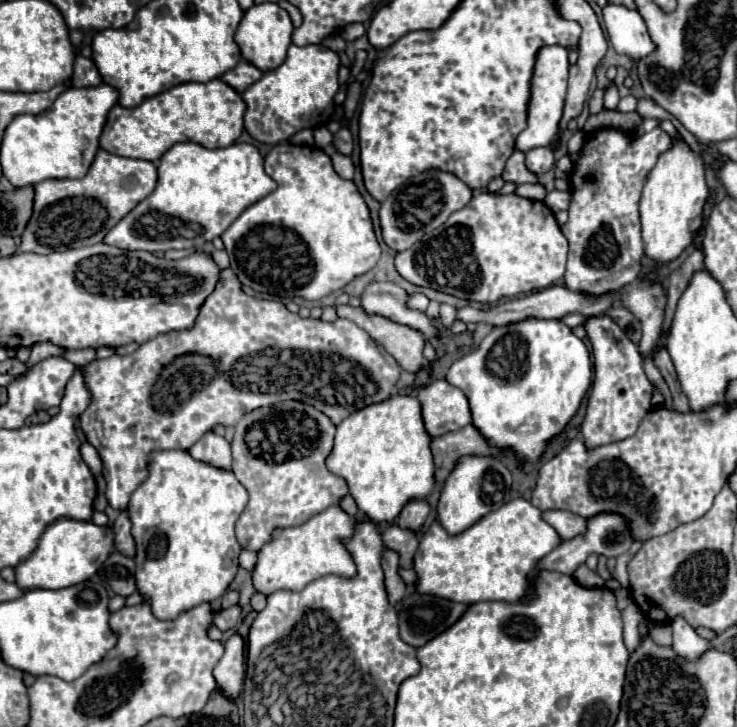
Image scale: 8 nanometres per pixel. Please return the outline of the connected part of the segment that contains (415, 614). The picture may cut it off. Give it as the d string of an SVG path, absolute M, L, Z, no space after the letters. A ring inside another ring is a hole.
M414 591L398 605L400 639L412 647L422 647L450 629L468 607L470 605Z

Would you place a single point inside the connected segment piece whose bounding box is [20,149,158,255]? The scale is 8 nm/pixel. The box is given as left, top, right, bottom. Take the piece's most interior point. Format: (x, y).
(66, 211)

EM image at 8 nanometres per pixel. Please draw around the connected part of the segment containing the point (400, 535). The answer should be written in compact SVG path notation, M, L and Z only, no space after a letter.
M388 525L382 531L382 541L386 547L400 551L400 567L402 569L412 569L414 553L418 549L418 537L412 531L404 531L396 525Z

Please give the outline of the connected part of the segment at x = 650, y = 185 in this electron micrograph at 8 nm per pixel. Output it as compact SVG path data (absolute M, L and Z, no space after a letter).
M682 139L674 141L672 149L660 155L654 169L648 173L640 197L640 235L644 241L644 255L654 265L664 265L682 255L696 239L702 225L702 211L708 199L704 159L692 151Z

